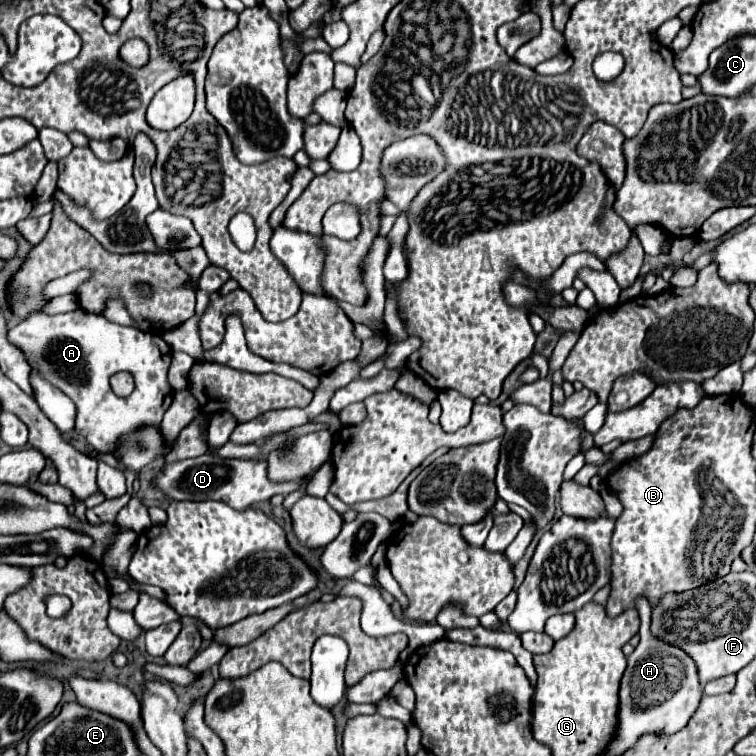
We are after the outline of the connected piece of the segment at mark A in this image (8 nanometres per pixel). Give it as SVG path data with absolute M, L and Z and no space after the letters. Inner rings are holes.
M78 308L56 316L44 312L32 314L8 330L8 340L24 352L30 366L46 382L76 402L76 434L82 436L98 454L112 454L122 446L124 436L146 426L158 426L164 410L168 410L172 402L174 392L166 380L172 348L160 336L108 322L104 316ZM124 368L136 378L136 388L128 398L116 396L108 382L114 370Z

